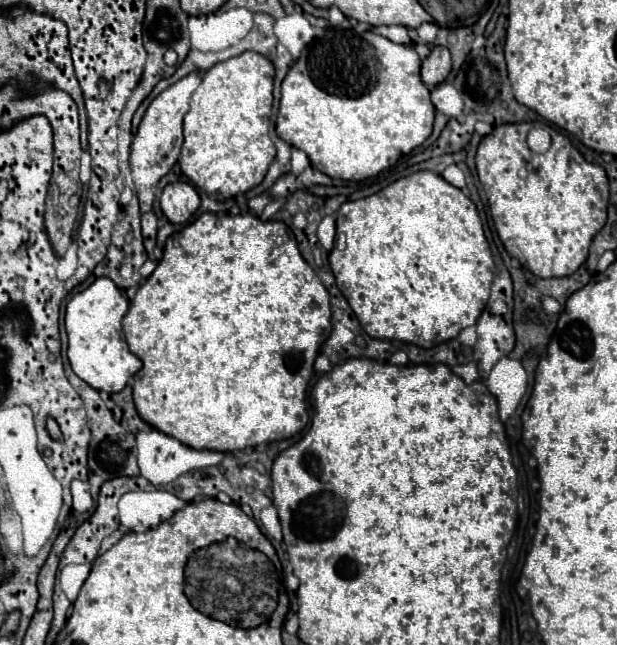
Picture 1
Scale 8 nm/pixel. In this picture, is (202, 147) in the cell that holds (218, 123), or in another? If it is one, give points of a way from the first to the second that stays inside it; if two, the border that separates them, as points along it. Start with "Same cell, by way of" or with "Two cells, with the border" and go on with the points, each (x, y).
Same cell, by way of (209, 131)

